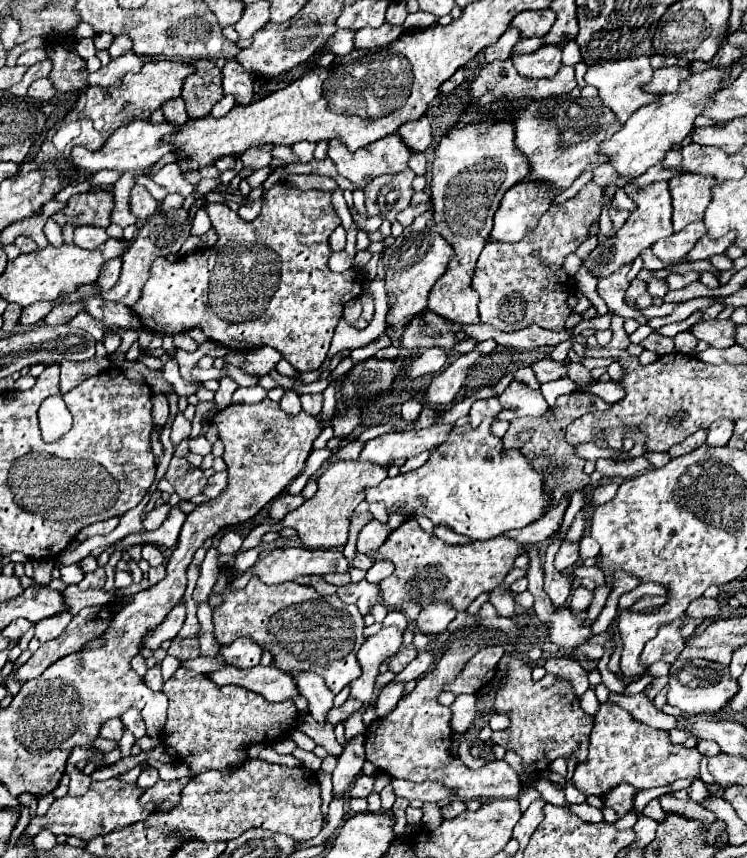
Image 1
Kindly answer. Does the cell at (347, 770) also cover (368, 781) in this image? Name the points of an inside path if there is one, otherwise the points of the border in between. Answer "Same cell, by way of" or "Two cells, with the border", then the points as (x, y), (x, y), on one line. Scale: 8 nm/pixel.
Two cells, with the border (347, 796), (350, 792), (350, 789), (352, 788), (352, 785), (355, 783), (355, 780), (360, 775), (362, 775)

